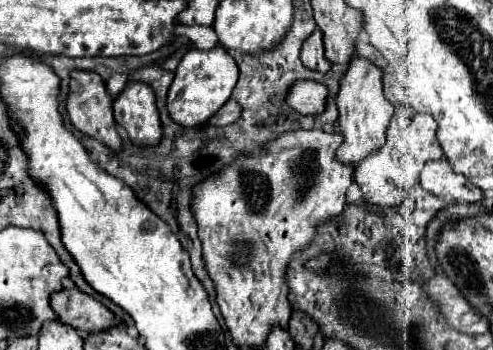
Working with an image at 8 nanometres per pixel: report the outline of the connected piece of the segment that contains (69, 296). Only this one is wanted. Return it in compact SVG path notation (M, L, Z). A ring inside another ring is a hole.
M78 288L52 294L50 306L60 322L84 334L92 334L96 330L110 330L114 326L114 314L104 304L80 292Z

